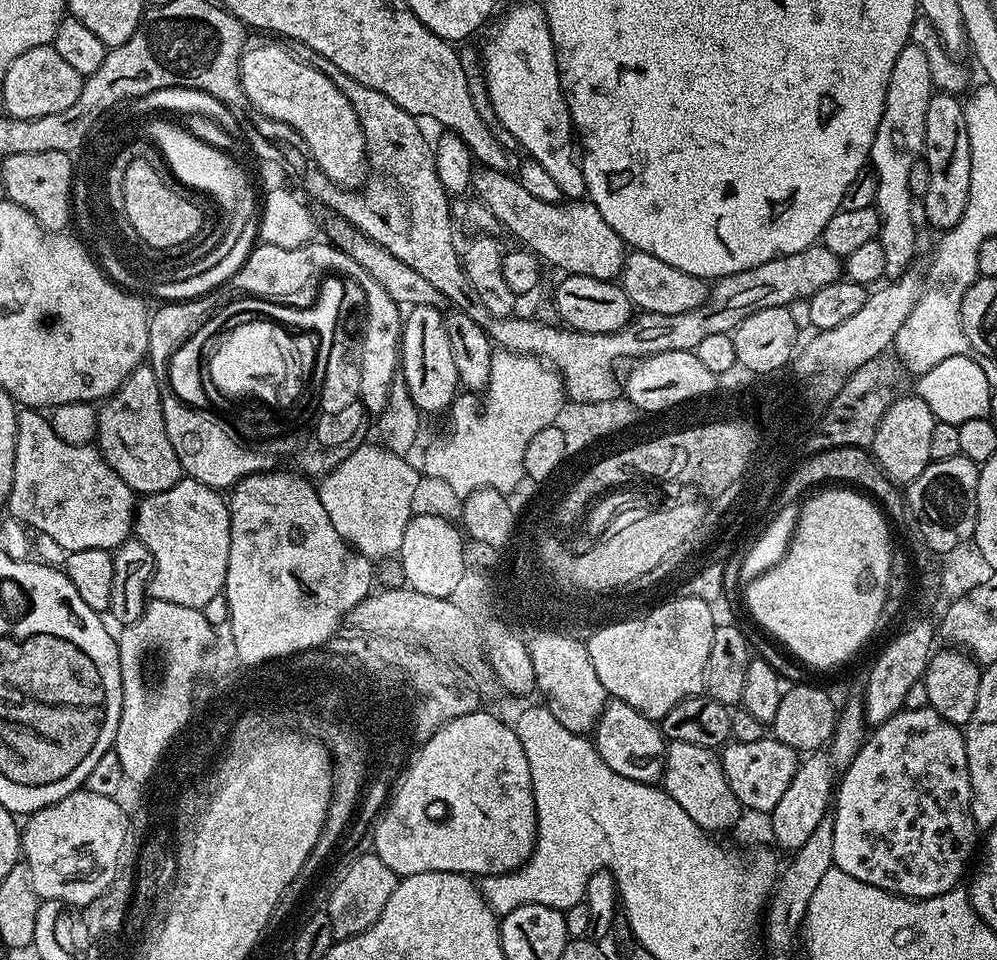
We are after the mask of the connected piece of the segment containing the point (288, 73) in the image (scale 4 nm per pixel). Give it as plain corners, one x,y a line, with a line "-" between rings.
256,44
253,48
251,45
240,56
241,86
251,107
261,117
284,124
295,135
297,132
308,147
311,163
335,184
359,189
369,175
370,165
364,150
364,131
354,106
350,106
346,94
334,86
329,76
302,62
291,47
280,44

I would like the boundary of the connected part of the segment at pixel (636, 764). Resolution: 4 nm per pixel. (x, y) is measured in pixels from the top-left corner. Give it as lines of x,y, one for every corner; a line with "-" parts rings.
609,699
604,705
602,714
596,719
594,743
602,762
606,762
614,774
622,774
622,778
643,784
656,784
663,777
666,747
664,735
657,721
646,718
634,710
634,706
626,706
626,702

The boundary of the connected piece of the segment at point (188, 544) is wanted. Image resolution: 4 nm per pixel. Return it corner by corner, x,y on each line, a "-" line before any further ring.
181,478
170,490
144,496
137,503
134,521
135,539
141,540
154,554
154,574
148,583
148,594
153,600
178,602
178,606
202,609
215,596
221,595
226,582
226,566
230,562
230,513
228,500
217,489
197,480

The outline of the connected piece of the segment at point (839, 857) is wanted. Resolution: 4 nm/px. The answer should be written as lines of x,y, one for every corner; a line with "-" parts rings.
927,707
922,710
910,710
904,708
901,711
896,712
886,722
875,725
871,729
870,735
863,741
861,748
851,762
843,769
842,775
838,780
838,787
834,792
834,811
830,816
833,820
833,834
834,834
834,854
833,865
839,871
850,874
850,878
858,878
858,882
866,882
870,886
878,886
882,890
891,892
893,896
906,896
909,900
925,900
926,898
934,898
938,894
946,894
946,890
957,887
961,883
960,880
964,876
964,867
968,864
968,859
972,856
972,851
977,851
978,840
976,844
976,835
978,835
978,829
974,822
974,814
972,813
972,787
970,786
970,774
968,773
968,759
966,758
966,742
964,741
963,731
957,725
946,722
946,718
942,718
942,714
938,714
934,709

